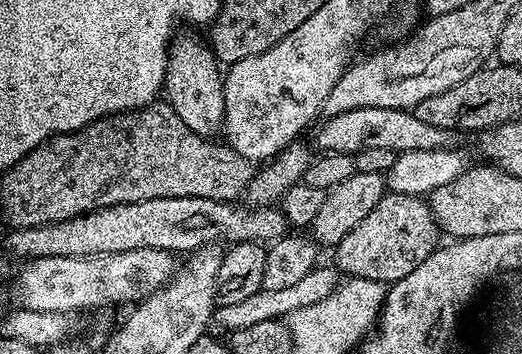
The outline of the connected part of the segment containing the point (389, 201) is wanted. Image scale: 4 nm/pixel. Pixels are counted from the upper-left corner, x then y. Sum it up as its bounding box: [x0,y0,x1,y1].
[334,192,442,283]

